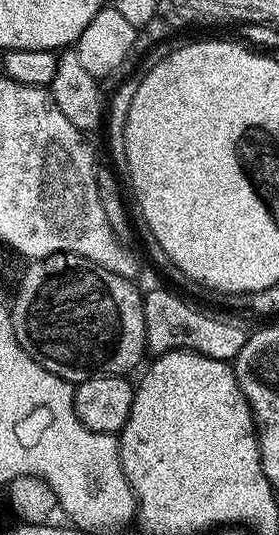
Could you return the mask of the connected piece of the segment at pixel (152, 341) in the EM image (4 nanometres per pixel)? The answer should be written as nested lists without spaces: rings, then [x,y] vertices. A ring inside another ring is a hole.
[[[151,290],[143,294],[143,315],[145,316],[145,336],[147,350],[152,355],[167,354],[170,350],[194,350],[213,360],[230,363],[245,348],[249,334],[235,322],[214,318],[195,306],[190,306],[183,298],[178,298],[171,290]]]

